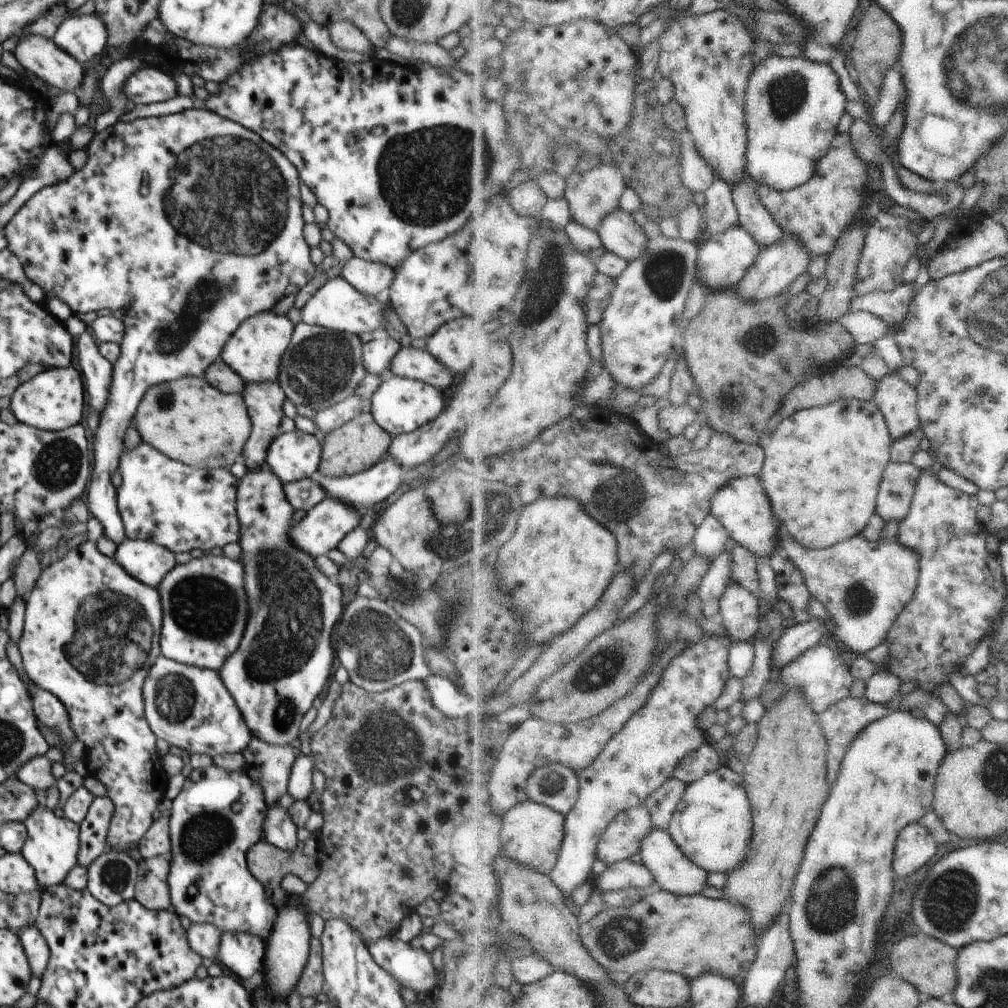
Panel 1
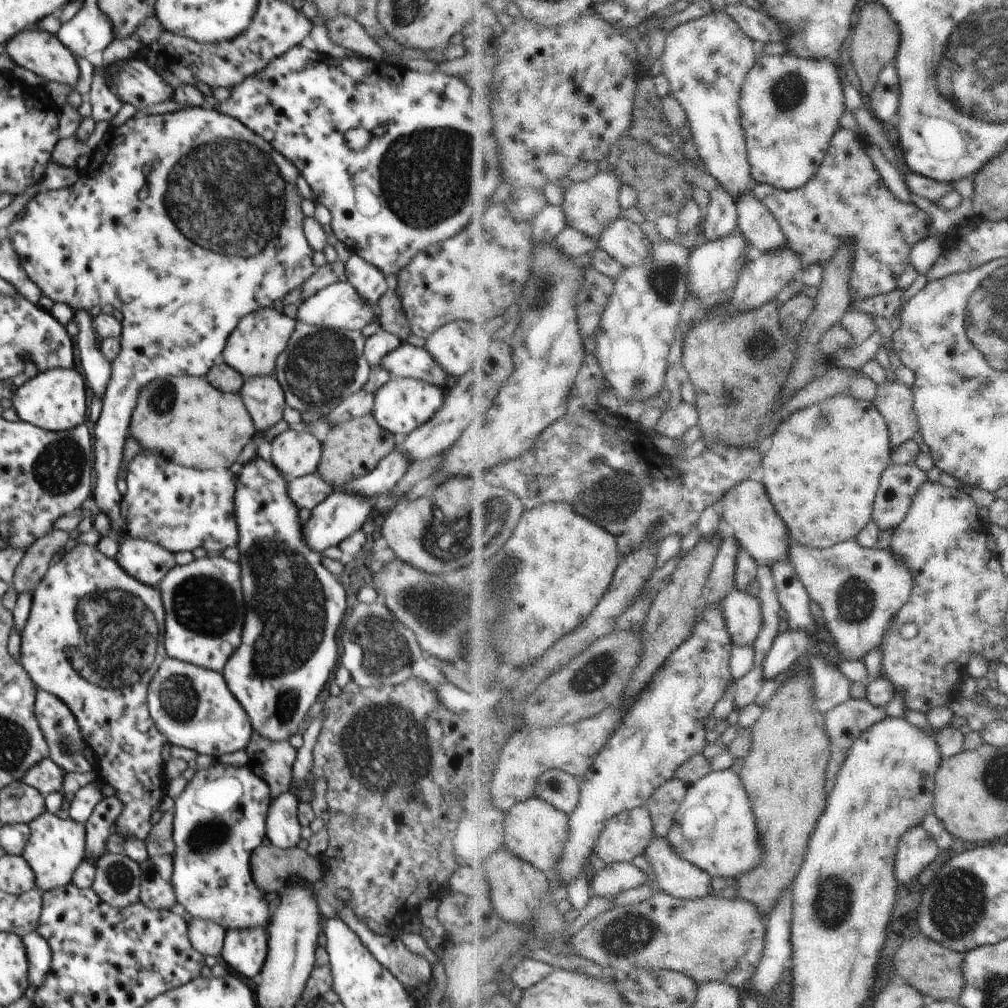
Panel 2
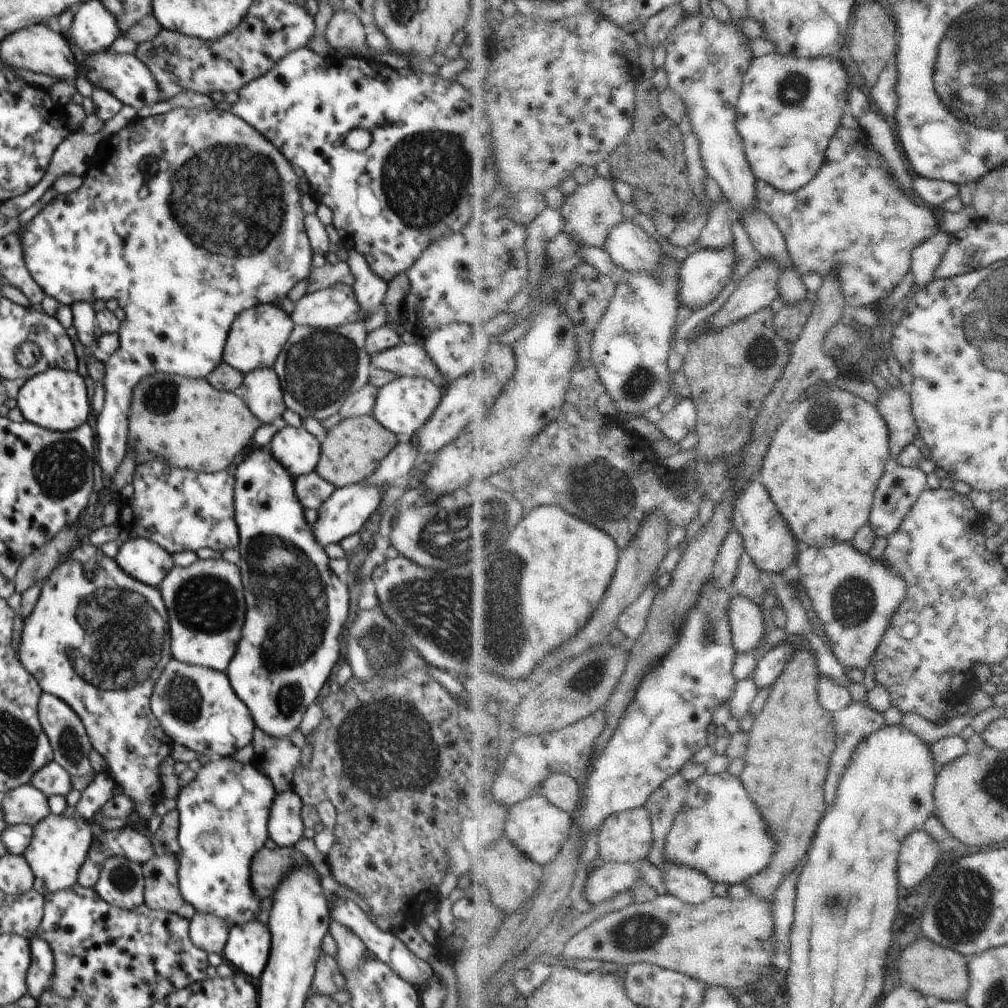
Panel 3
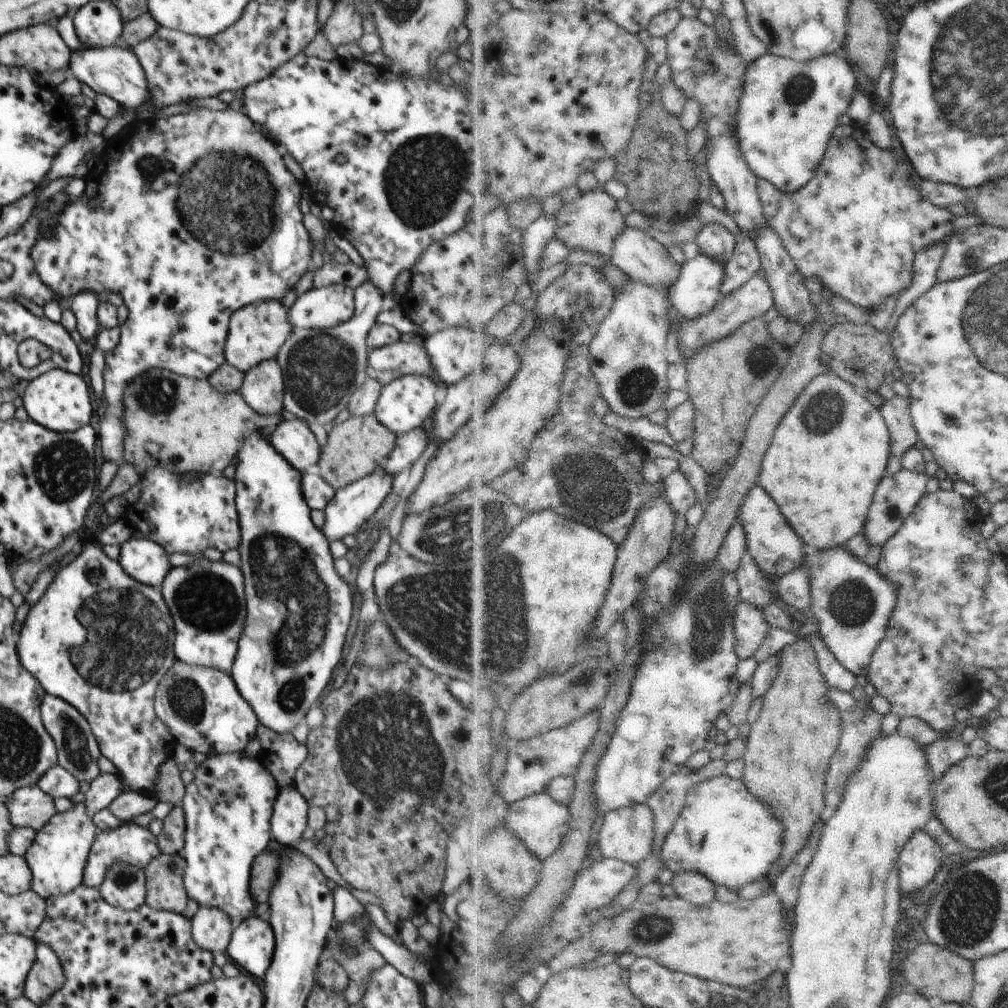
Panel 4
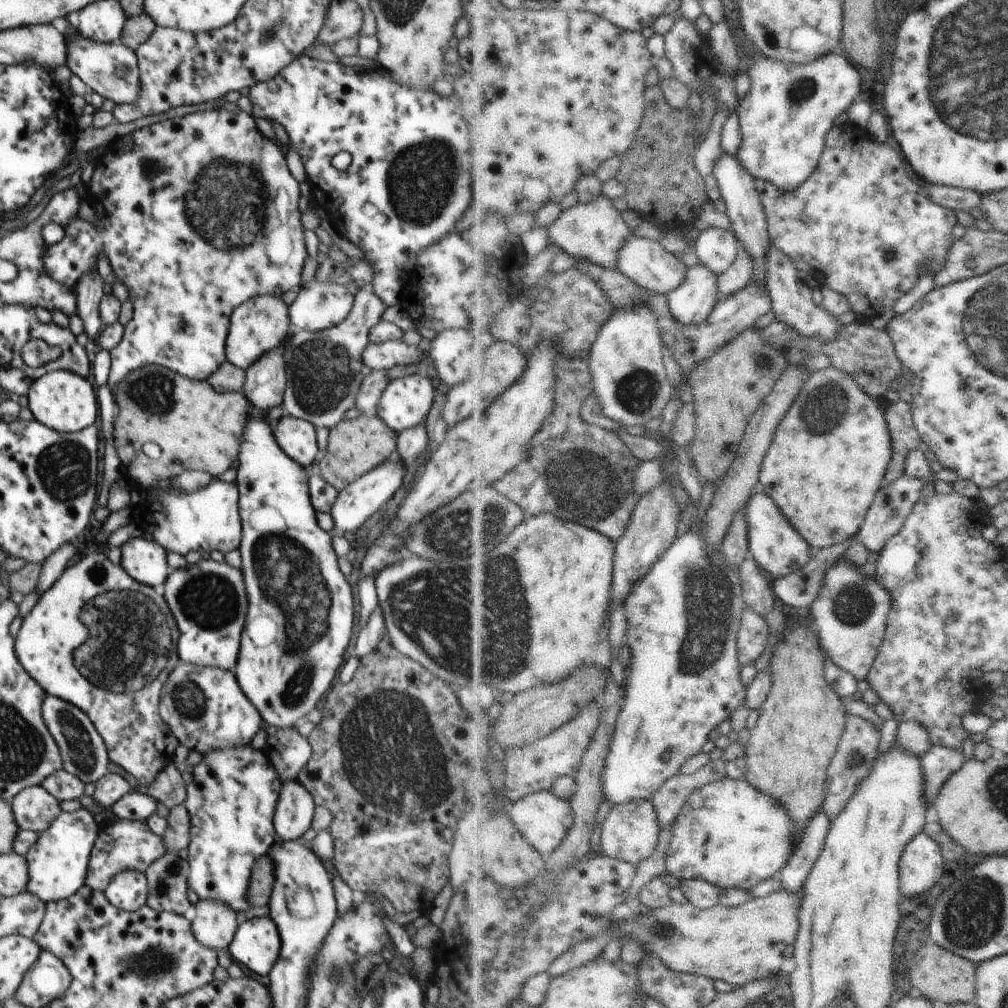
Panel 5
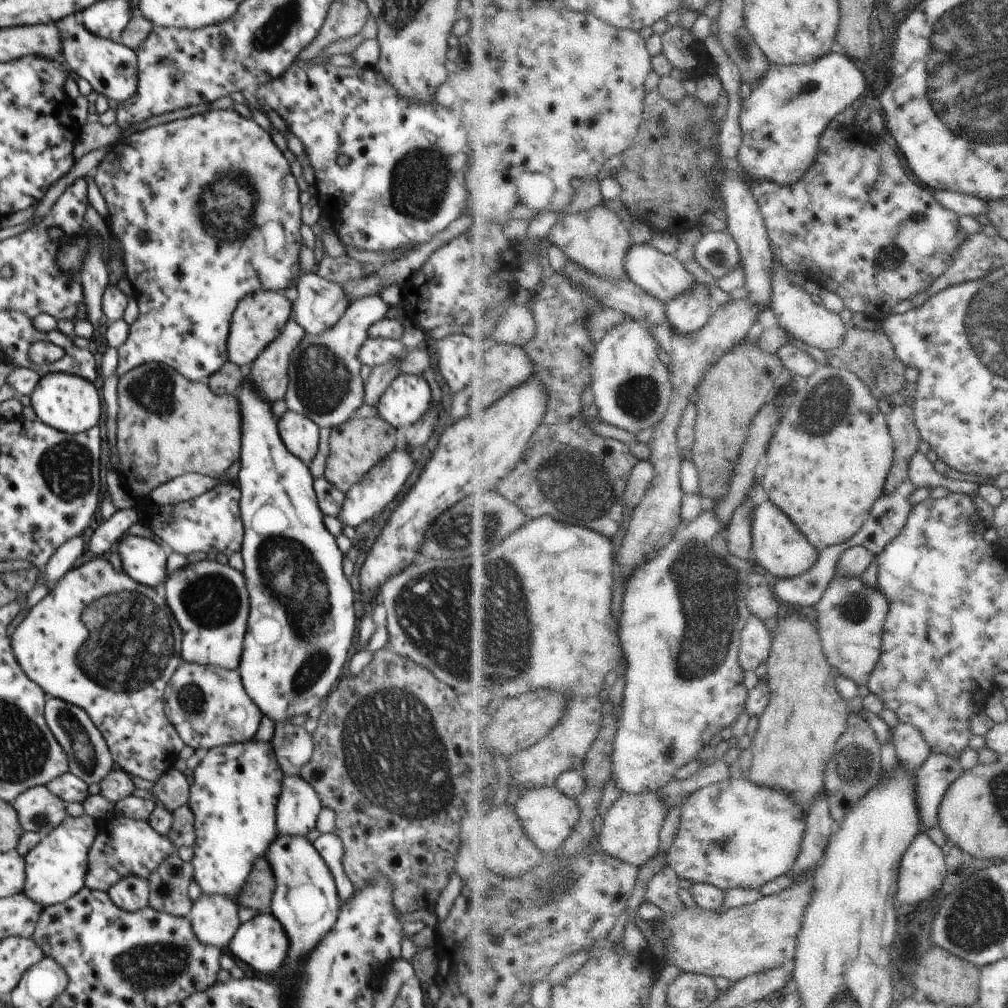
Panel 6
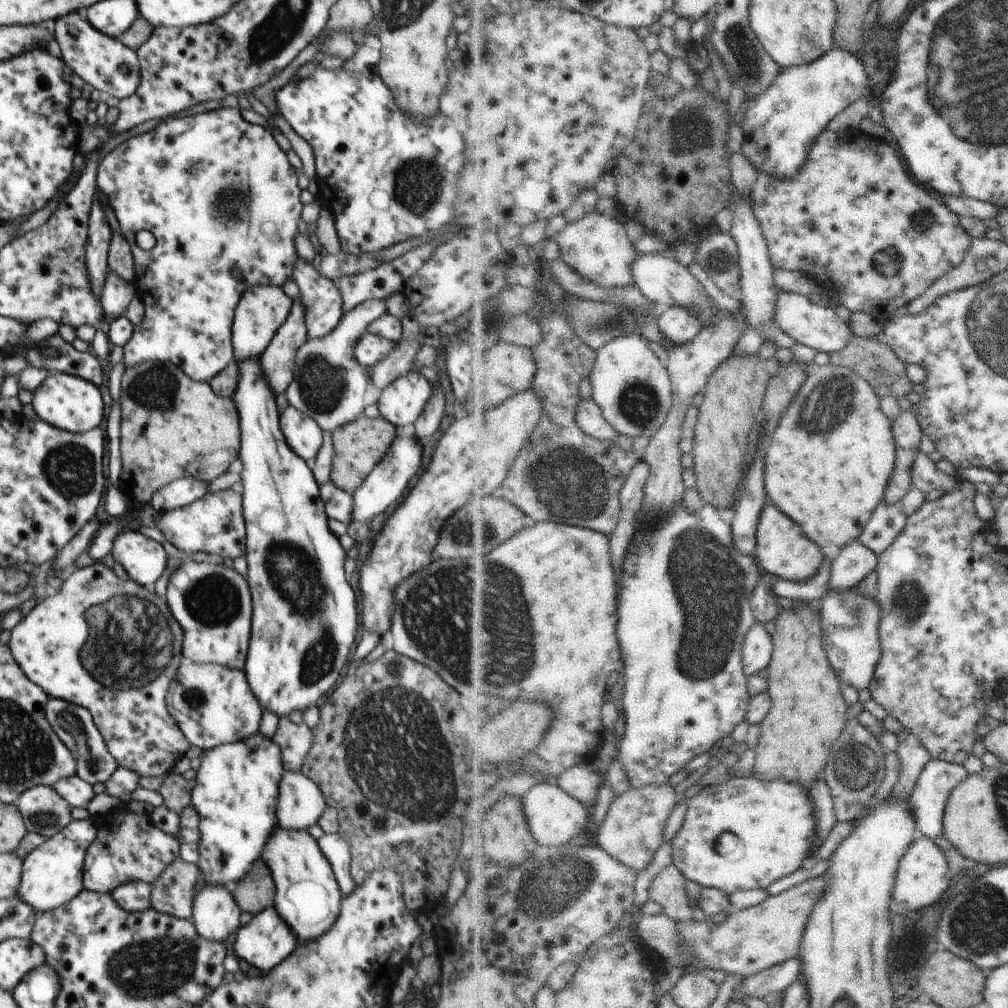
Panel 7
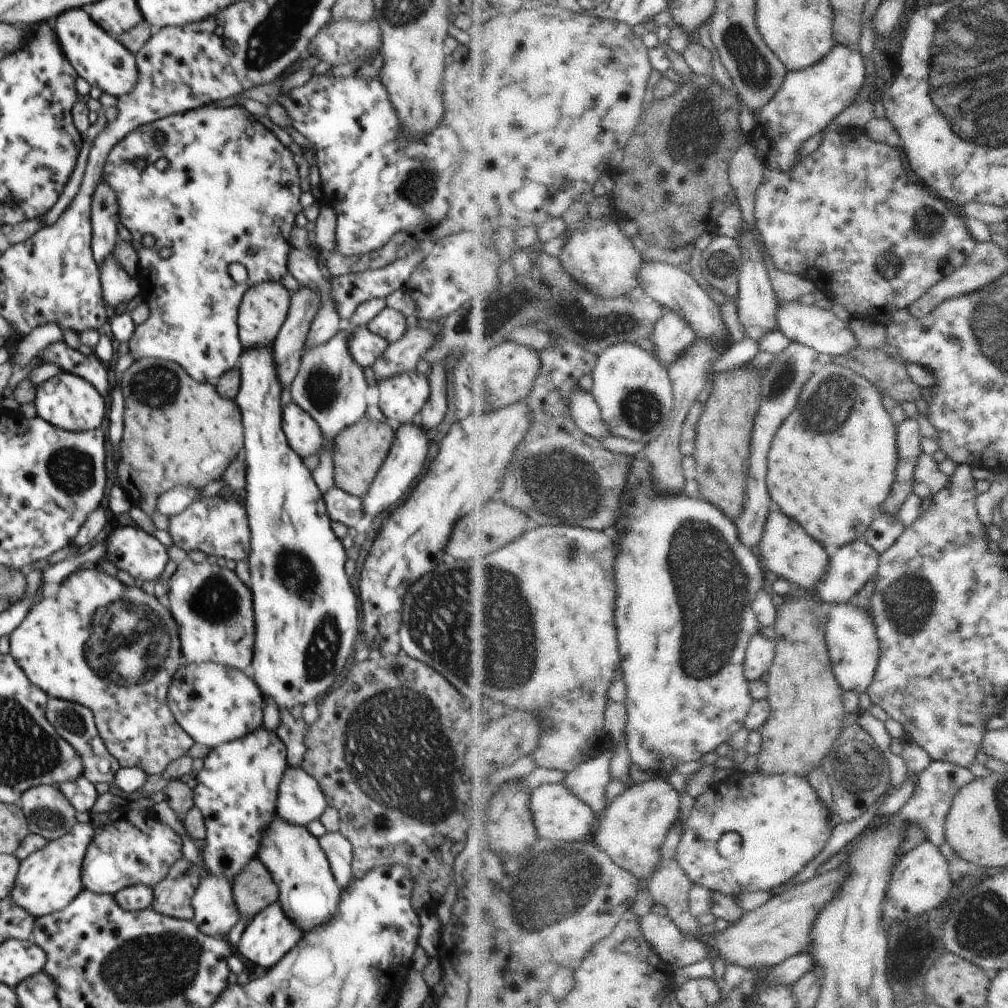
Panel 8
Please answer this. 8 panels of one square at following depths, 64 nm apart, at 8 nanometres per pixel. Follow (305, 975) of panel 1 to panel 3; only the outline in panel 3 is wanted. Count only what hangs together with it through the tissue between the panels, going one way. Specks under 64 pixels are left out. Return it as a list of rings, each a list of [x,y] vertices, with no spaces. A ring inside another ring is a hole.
[[[323,952],[315,966],[310,995],[333,995],[344,988],[344,975],[341,975],[335,958]]]

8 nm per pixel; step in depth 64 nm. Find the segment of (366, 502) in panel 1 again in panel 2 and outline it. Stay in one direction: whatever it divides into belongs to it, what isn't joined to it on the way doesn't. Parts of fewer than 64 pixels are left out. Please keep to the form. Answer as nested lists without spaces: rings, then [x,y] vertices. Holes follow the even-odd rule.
[[[395,448],[367,475],[350,481],[344,487],[334,485],[334,488],[346,489],[367,496],[370,500],[372,498],[376,500],[380,494],[389,494],[392,491],[402,476],[406,474],[410,464],[412,464],[411,460],[400,449]]]

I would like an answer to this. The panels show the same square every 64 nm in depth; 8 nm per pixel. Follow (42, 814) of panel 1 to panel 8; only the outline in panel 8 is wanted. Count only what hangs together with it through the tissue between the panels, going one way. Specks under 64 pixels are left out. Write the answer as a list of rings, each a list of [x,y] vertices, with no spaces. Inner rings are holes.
[[[77,822],[70,832],[56,840],[50,840],[44,848],[30,854],[20,864],[14,888],[9,896],[12,902],[28,910],[36,919],[68,906],[83,890],[81,867],[94,834],[90,823]]]

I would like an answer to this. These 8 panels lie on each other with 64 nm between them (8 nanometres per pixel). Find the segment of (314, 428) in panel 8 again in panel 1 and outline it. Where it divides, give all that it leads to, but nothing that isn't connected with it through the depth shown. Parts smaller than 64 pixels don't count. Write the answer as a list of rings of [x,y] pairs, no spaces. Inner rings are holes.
[[[298,429],[280,434],[267,450],[266,467],[282,484],[312,477],[318,471],[321,445],[318,437]]]

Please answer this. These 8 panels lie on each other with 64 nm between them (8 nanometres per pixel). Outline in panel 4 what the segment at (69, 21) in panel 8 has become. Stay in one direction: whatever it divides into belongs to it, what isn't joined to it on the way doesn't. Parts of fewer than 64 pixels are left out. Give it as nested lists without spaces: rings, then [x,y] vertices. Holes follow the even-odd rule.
[[[123,43],[102,48],[82,46],[81,49],[72,51],[69,72],[94,92],[116,100],[122,108],[135,109],[149,99],[149,84],[142,65],[133,49]]]

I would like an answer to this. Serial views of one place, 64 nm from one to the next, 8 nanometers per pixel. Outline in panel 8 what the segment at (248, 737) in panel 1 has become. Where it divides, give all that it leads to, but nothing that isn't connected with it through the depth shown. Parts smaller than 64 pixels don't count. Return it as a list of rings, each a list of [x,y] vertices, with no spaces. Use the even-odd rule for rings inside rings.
[[[216,663],[180,666],[170,684],[167,704],[177,724],[196,744],[211,750],[256,732],[263,725],[264,698],[249,672]]]

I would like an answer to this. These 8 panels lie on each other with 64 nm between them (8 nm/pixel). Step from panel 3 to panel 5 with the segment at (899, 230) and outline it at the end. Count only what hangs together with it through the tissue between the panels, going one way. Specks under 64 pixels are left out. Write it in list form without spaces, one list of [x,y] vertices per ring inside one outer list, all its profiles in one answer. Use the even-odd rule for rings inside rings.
[[[854,124],[840,127],[835,126],[831,130],[831,134],[827,136],[827,147],[825,148],[817,171],[799,189],[786,192],[771,180],[763,178],[759,178],[757,184],[760,194],[763,196],[763,203],[769,218],[769,228],[775,245],[781,248],[788,256],[791,256],[799,271],[806,278],[816,278],[821,287],[828,286],[837,293],[848,297],[851,309],[856,314],[865,314],[868,316],[875,314],[880,316],[880,313],[886,310],[886,308],[894,308],[899,300],[907,297],[916,288],[916,284],[919,283],[921,269],[927,267],[934,276],[943,269],[944,264],[947,262],[947,256],[949,255],[951,246],[956,240],[954,235],[952,235],[954,226],[958,224],[954,211],[933,201],[928,189],[920,186],[920,184],[916,184],[916,180],[906,170],[904,158],[896,152],[896,148],[892,144],[881,143],[873,139],[868,128],[864,129]]]

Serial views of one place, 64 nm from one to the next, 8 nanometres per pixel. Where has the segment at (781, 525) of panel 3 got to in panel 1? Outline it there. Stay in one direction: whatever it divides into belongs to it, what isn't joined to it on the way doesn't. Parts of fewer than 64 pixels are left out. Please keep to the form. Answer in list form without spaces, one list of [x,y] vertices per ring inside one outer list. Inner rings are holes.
[[[760,475],[742,476],[728,482],[714,498],[711,513],[720,518],[720,522],[730,532],[733,542],[750,548],[758,559],[774,556],[780,545],[780,523],[772,506],[767,489],[763,486]]]

